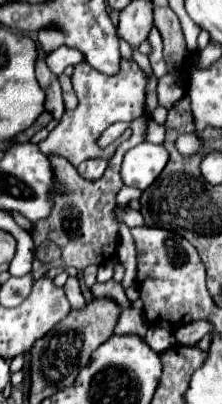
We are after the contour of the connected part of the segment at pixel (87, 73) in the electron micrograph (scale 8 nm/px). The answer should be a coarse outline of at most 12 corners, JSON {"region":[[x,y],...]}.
{"region":[[124,61],[118,75],[74,67],[78,107],[38,143],[74,167],[110,159],[132,135],[98,149],[100,133],[142,115],[146,75]]}

